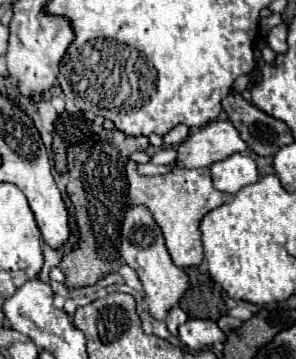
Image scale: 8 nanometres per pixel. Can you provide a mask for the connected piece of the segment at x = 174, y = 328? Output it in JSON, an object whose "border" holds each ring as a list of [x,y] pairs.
{"border":[[[174,306],[170,312],[168,312],[168,320],[166,320],[166,326],[168,326],[168,330],[170,330],[170,334],[178,334],[178,326],[182,324],[182,322],[186,322],[186,312],[180,308],[180,306]]]}

